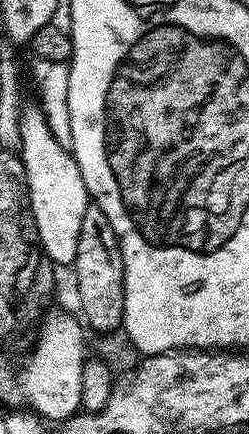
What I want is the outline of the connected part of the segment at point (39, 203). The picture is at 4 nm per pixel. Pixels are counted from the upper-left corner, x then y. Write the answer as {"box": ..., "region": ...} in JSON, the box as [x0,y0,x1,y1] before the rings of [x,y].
{"box":[18,104,89,267],"region":[[[32,104],[19,118],[18,145],[23,145],[23,171],[27,173],[27,195],[31,201],[33,220],[37,224],[43,253],[61,265],[70,267],[77,256],[77,236],[81,236],[81,220],[89,204],[85,180],[66,145],[51,134],[42,109]]]}

